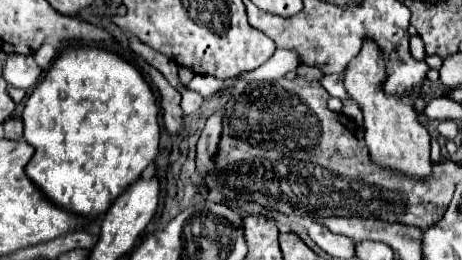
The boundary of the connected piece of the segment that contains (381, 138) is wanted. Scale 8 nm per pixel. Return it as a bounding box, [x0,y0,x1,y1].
[345,37,431,177]

